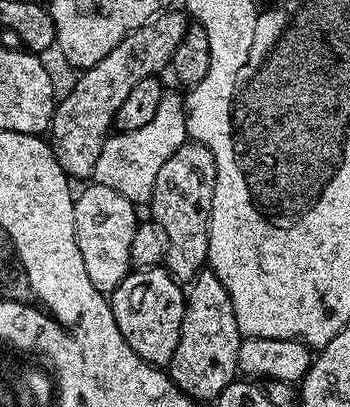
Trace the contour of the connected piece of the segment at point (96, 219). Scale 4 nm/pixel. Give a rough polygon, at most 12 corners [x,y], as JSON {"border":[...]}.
{"border":[[89,184],[73,203],[75,240],[106,296],[130,273],[134,204]]}

